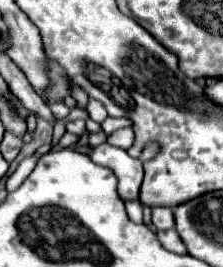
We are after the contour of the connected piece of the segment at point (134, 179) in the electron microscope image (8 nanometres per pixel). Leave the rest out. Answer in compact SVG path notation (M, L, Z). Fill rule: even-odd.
M101 144L93 148L91 160L115 172L119 178L119 194L123 200L137 200L143 182L143 160L131 158L125 150L111 144Z

